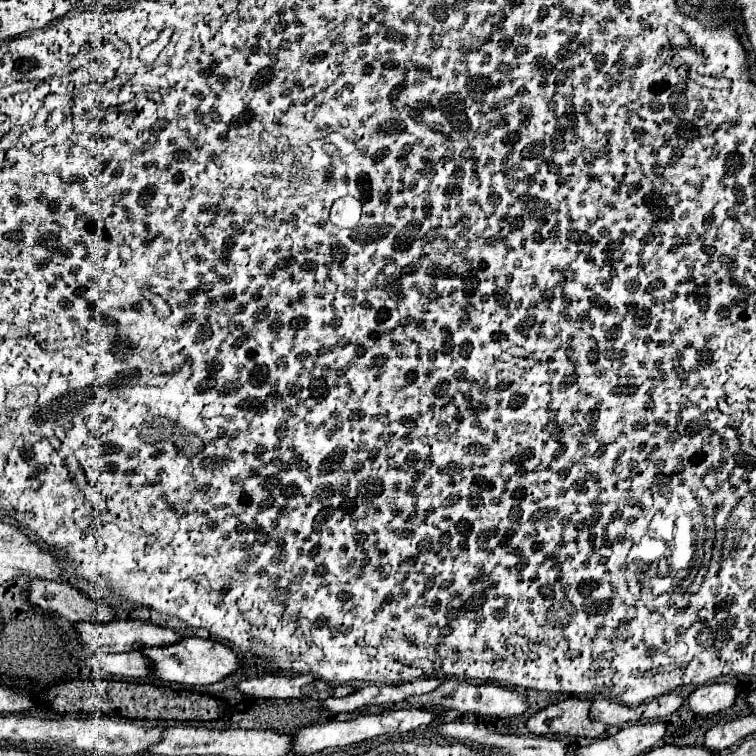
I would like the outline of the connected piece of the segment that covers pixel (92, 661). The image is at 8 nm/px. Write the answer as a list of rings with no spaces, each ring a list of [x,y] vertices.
[[[138,650],[128,654],[92,654],[84,660],[84,664],[100,668],[116,678],[146,678],[150,674],[150,660]]]

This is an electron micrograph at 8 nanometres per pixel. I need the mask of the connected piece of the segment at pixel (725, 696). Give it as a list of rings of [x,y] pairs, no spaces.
[[[702,684],[688,696],[688,706],[694,714],[714,714],[734,704],[736,688],[730,684]]]

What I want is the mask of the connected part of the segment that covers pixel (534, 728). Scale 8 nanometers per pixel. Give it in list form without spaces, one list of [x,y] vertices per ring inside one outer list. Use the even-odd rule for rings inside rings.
[[[570,698],[558,704],[550,704],[544,710],[532,714],[526,722],[526,728],[536,736],[586,736],[598,738],[606,732],[608,726],[592,722],[588,718],[590,700]]]

